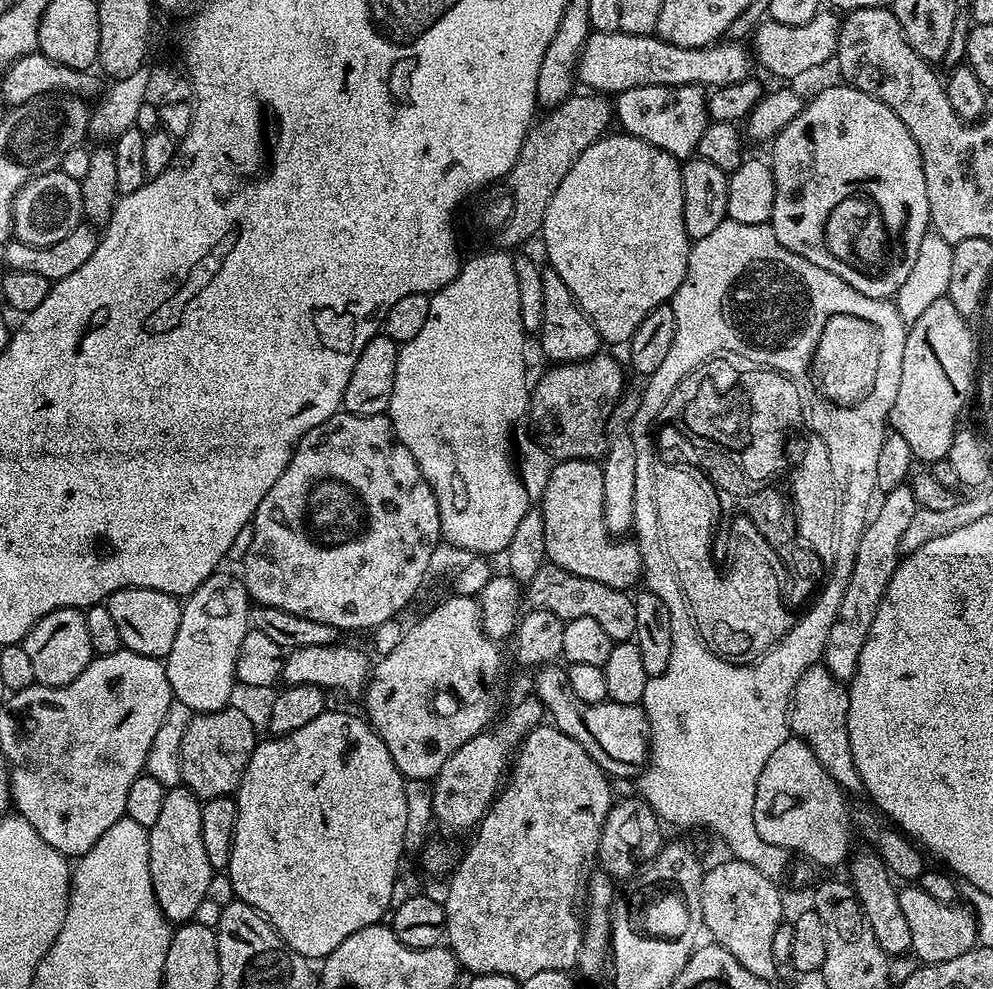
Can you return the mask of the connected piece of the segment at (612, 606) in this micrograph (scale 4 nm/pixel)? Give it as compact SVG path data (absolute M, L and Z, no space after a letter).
M548 562L540 569L539 579L544 580L544 600L542 607L558 614L564 621L574 618L594 618L610 634L614 642L628 642L636 635L638 614L636 602L625 589L602 586L602 582L594 582L590 578L578 578L578 574L570 574L557 564Z

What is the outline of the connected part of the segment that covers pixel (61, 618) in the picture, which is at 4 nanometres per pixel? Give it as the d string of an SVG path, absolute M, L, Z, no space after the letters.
M59 608L46 614L24 635L22 643L32 663L36 684L46 688L61 688L74 682L94 658L90 630L86 630L84 612L78 608Z

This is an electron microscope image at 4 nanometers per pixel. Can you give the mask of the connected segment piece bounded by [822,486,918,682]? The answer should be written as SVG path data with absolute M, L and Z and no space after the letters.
M901 486L885 492L882 499L884 501L880 509L877 512L875 509L874 515L864 527L854 558L854 570L850 574L850 582L846 582L846 594L842 594L842 606L838 606L834 626L830 626L830 638L826 638L822 663L841 682L851 681L858 670L858 658L862 655L862 646L866 646L870 626L874 626L874 614L878 614L886 586L890 586L890 578L894 578L894 570L902 559L902 536L909 529L910 522L914 522L918 511L911 487Z

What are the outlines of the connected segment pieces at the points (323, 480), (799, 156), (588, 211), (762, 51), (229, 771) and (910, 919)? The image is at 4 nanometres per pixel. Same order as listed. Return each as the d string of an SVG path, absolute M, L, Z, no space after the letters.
M346 411L335 412L326 422L314 426L296 443L286 470L270 486L266 498L258 506L256 515L252 518L253 537L250 548L242 563L242 579L249 597L257 605L276 607L278 610L289 611L290 614L300 615L302 618L313 619L314 622L326 623L332 629L341 628L376 628L387 622L391 616L396 616L416 596L416 591L424 584L424 575L432 564L432 555L436 552L436 543L441 543L440 514L438 502L430 482L422 474L414 454L396 436L396 431L387 415L383 416L355 416Z
M837 82L833 88L824 88L813 100L805 103L804 109L794 118L794 122L786 125L776 139L771 141L772 157L770 163L774 174L774 210L770 221L774 234L786 250L806 258L806 262L814 262L814 266L822 266L822 270L830 270L830 274L838 274L842 282L854 286L862 294L870 298L887 300L895 297L897 290L906 282L910 270L914 266L914 257L918 255L918 242L922 242L924 235L930 231L928 219L928 199L926 198L926 174L922 174L922 158L914 138L910 138L910 130L902 126L902 118L890 110L878 98L870 98L870 94L862 94L862 90L853 88L851 84Z
M605 134L599 140L595 140L570 166L566 178L562 178L562 186L554 190L554 198L550 198L550 206L546 206L546 218L542 229L544 236L544 252L548 255L547 263L566 282L570 294L575 298L577 306L590 318L590 322L596 327L596 333L600 335L601 341L608 344L627 345L631 341L632 335L642 326L642 318L650 314L658 306L669 303L672 295L682 286L682 278L686 278L688 269L688 249L690 241L686 222L684 221L684 195L682 194L682 174L680 164L675 156L666 154L662 149L650 146L650 142L642 142L638 138L627 134L612 136Z
M822 10L818 14L814 14L814 18L810 18L810 22L806 22L802 26L782 26L782 22L765 19L754 33L755 59L758 61L759 67L761 64L766 71L773 72L776 76L804 76L807 72L822 67L827 60L831 61L835 57L836 44L840 38L840 25L841 21L838 19L837 13L832 10Z
M229 706L220 709L219 712L201 712L193 715L182 737L181 778L183 787L189 788L195 796L200 797L201 801L213 800L215 796L232 796L242 782L244 771L257 743L256 728L252 725L251 718L240 708Z
M919 886L901 887L899 894L902 914L910 926L912 952L920 959L917 961L924 964L950 962L950 958L958 958L958 954L966 954L977 947L976 919L971 911L963 912L960 906L937 902Z

